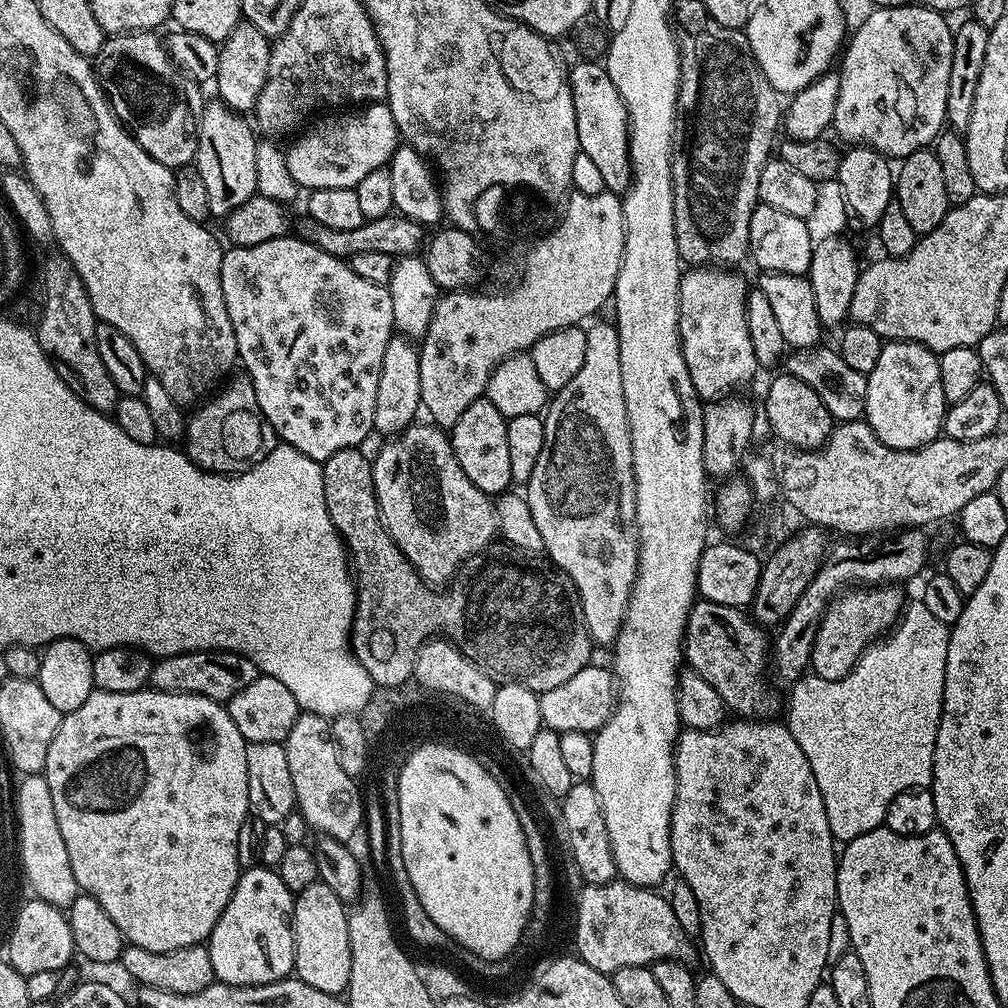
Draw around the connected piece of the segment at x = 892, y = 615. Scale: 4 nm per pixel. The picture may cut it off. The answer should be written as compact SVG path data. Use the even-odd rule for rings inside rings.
M857 586L841 592L829 604L828 609L824 612L824 617L820 620L816 637L812 643L811 671L824 680L837 680L845 676L858 662L858 658L863 654L864 649L885 635L900 619L902 609L906 604L906 600L900 597L900 590L896 586Z

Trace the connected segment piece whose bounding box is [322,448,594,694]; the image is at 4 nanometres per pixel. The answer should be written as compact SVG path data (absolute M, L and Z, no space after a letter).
M360 448L338 450L338 454L323 461L322 467L326 510L330 514L330 522L344 539L356 585L356 613L350 637L352 652L366 674L370 674L373 685L394 688L407 685L414 676L416 651L440 633L497 685L521 684L537 694L562 686L562 682L574 678L578 670L590 663L594 645L582 618L580 599L576 597L571 580L563 575L547 576L544 572L531 572L528 568L496 560L493 564L465 563L443 590L425 584L384 529L374 494L372 461L362 453Z

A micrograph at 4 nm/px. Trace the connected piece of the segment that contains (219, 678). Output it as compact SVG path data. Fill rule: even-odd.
M214 650L213 652L187 652L173 656L161 656L153 663L148 684L157 692L181 692L198 694L211 700L227 702L238 690L250 686L261 672L242 654Z

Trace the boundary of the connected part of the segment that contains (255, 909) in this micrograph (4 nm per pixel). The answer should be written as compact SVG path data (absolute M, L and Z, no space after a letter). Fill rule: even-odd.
M257 866L241 871L234 886L234 894L230 894L230 902L226 910L222 910L222 918L218 918L206 941L210 962L214 965L214 974L219 983L230 986L262 986L266 982L278 982L293 975L296 966L296 951L292 937L293 903L294 893L286 886L286 882L282 882L275 867Z

